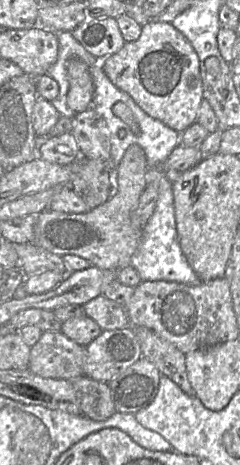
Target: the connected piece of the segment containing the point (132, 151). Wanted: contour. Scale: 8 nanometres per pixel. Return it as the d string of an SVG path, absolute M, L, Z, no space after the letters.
M131 145L114 169L115 190L102 205L80 214L45 210L38 214L31 243L59 256L76 255L103 270L115 270L130 264L137 249L142 227L134 227L131 214L147 186L146 155L138 145Z

